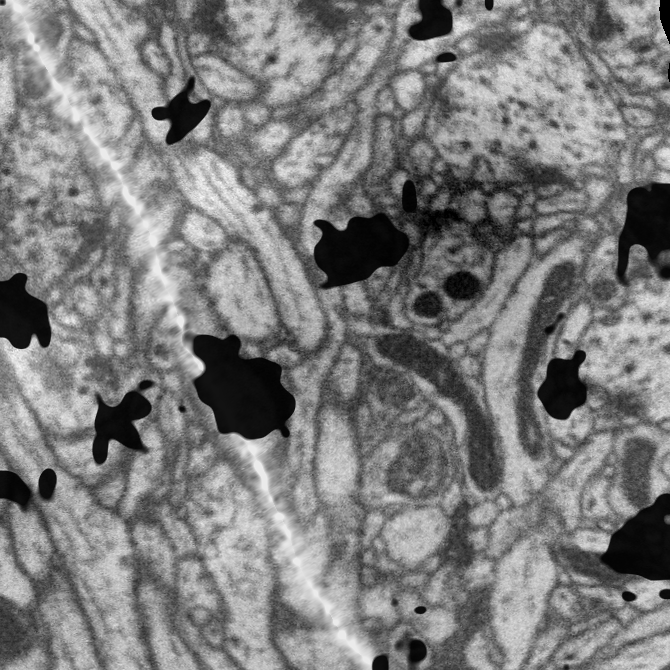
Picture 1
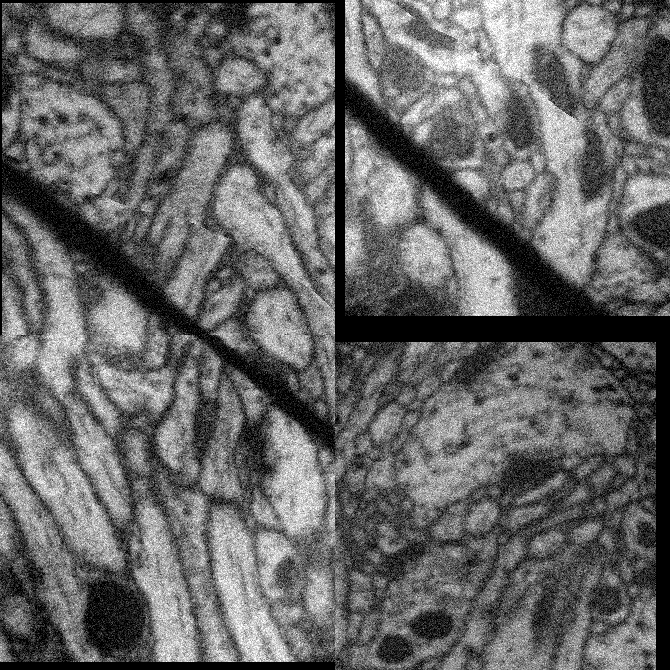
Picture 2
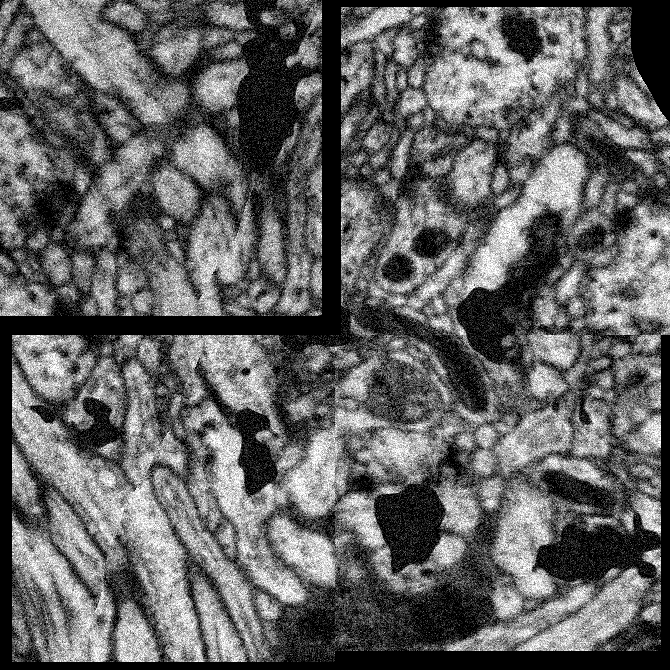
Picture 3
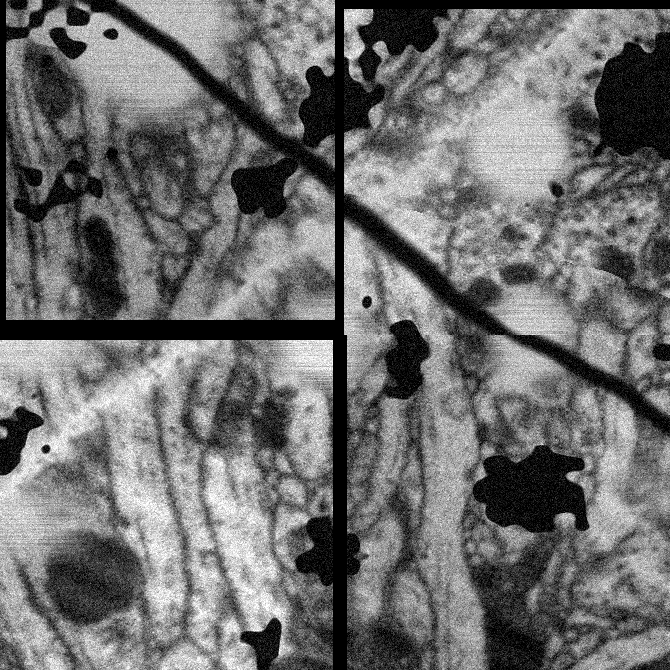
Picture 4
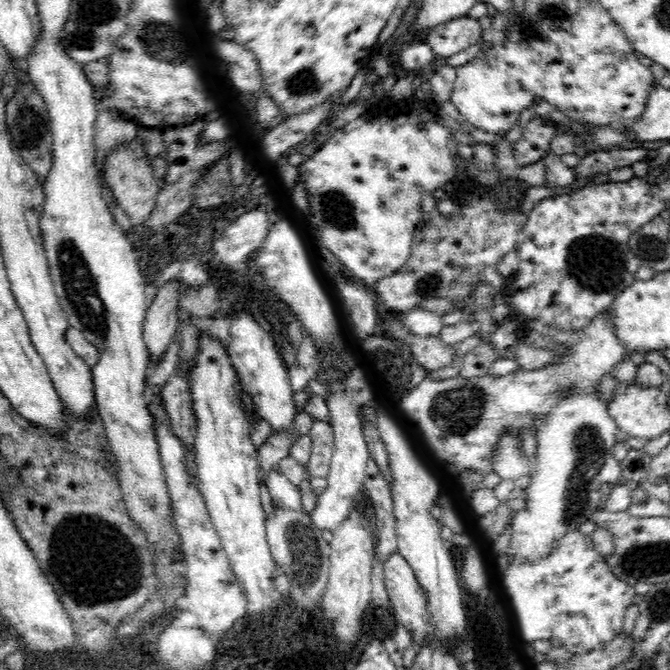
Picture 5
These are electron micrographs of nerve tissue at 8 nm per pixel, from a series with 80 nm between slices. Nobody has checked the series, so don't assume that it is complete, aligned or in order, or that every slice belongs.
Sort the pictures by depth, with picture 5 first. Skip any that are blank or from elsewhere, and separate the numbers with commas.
5, 4, 2, 1, 3

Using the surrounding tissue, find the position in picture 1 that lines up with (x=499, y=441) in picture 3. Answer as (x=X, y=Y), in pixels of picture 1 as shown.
(x=507, y=513)

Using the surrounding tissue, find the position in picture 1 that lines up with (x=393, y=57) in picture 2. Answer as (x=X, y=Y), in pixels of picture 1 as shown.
(x=376, y=373)

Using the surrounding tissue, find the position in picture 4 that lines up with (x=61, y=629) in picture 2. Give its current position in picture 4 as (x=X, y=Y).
(x=29, y=584)

